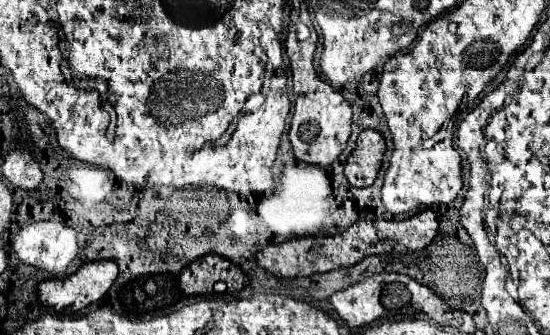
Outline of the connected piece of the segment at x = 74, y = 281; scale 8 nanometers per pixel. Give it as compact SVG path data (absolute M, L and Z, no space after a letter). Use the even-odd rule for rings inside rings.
M99 260L99 262L89 262L83 264L75 274L63 278L63 280L45 280L37 284L37 294L39 294L39 302L47 308L55 308L55 312L63 312L63 314L75 314L81 308L101 300L105 296L105 292L111 288L111 284L115 282L115 274L117 274L117 266L111 260Z

